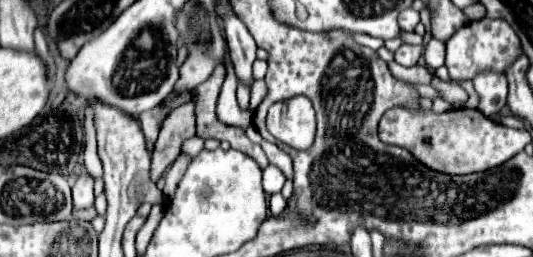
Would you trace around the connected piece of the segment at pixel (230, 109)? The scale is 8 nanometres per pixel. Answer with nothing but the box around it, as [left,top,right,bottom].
[216,58,252,128]

